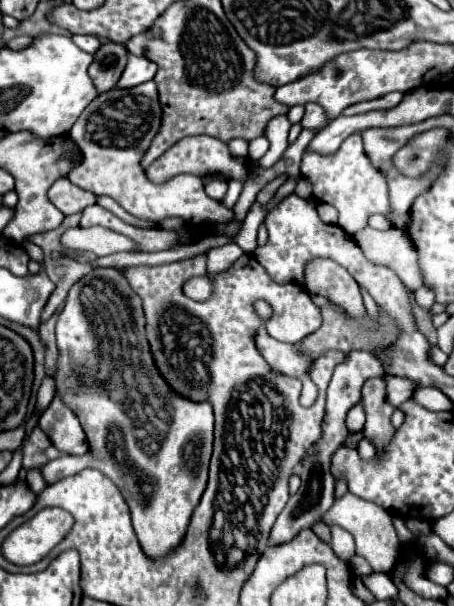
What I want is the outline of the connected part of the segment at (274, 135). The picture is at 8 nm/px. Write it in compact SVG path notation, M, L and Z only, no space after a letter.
M278 114L274 116L264 130L264 136L270 142L268 152L258 160L260 168L272 168L286 152L288 148L288 130L290 130L290 120L286 118L286 114Z

